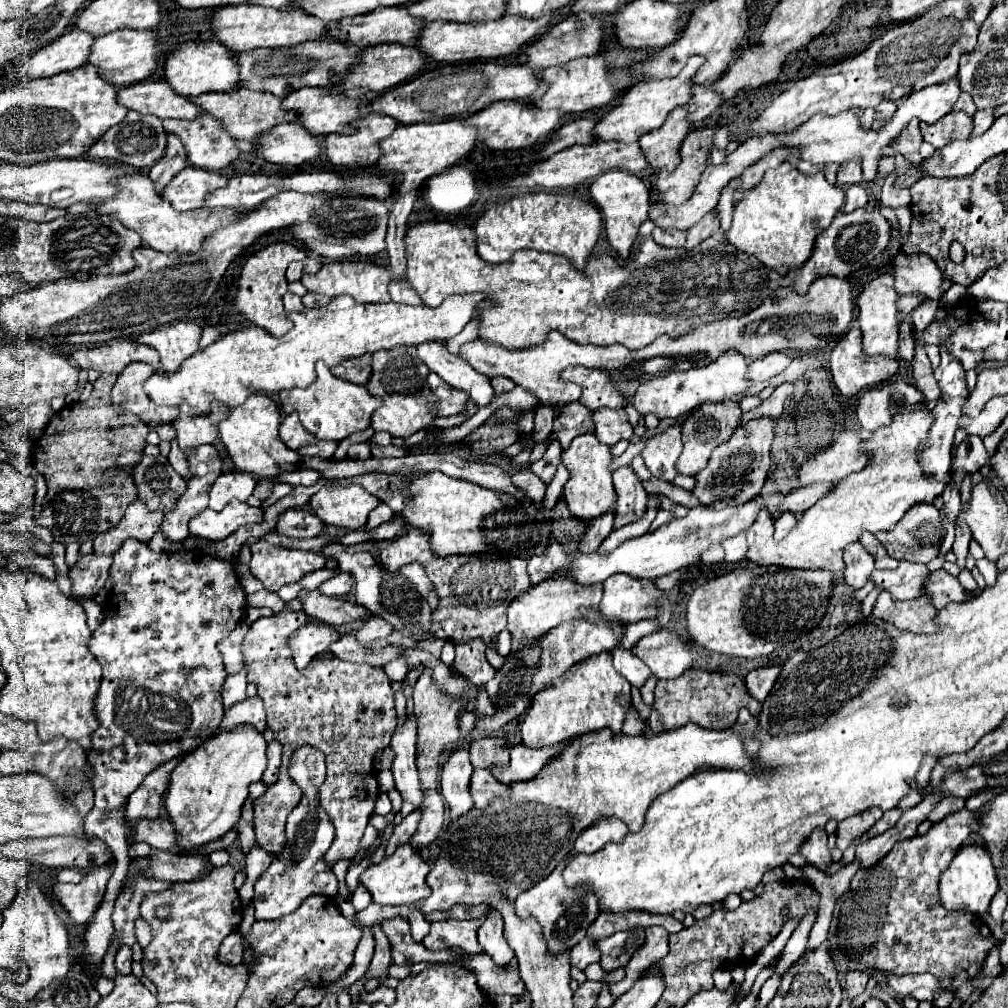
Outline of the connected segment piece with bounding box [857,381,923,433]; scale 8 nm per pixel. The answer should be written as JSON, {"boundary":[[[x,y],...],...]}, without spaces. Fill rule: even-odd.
{"boundary":[[[905,381],[885,383],[865,391],[859,397],[857,419],[865,431],[875,433],[879,427],[891,421],[891,415],[901,413],[921,401],[923,395],[913,385],[907,385]]]}

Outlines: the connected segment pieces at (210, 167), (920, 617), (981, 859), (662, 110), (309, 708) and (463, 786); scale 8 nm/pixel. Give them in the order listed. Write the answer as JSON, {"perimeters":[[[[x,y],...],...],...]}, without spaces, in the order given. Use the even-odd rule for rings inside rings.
{"perimeters":[[[[205,113],[193,121],[167,119],[167,121],[163,121],[163,127],[167,133],[175,133],[183,141],[189,163],[193,167],[199,167],[205,171],[221,171],[241,155],[241,149],[235,145],[235,139],[231,139],[231,135],[227,135],[227,131],[223,131],[223,125],[213,115]]],[[[881,591],[871,615],[881,617],[883,621],[889,621],[905,631],[915,631],[915,633],[939,631],[939,625],[935,623],[937,609],[933,607],[927,595],[921,595],[911,601],[895,601],[891,599],[891,595]]],[[[963,845],[953,861],[949,863],[949,867],[941,873],[941,881],[939,881],[939,893],[941,893],[941,903],[945,909],[963,909],[963,911],[971,911],[971,913],[985,913],[989,909],[989,903],[993,899],[993,895],[997,893],[999,883],[997,883],[997,873],[995,867],[991,863],[989,851],[983,845]]],[[[695,55],[687,61],[687,65],[683,67],[683,71],[677,77],[669,77],[669,79],[649,79],[649,81],[641,81],[637,85],[633,85],[621,99],[621,103],[607,113],[595,127],[595,135],[603,141],[615,139],[615,141],[625,141],[625,143],[633,143],[637,141],[641,135],[657,129],[663,125],[665,117],[669,111],[673,111],[679,105],[685,105],[691,99],[691,87],[693,87],[693,75],[697,73],[697,69],[703,65],[703,57]]],[[[283,609],[281,613],[275,613],[273,617],[257,619],[251,625],[243,641],[243,655],[245,655],[245,665],[249,667],[247,681],[257,685],[257,695],[265,703],[267,723],[273,729],[275,739],[281,741],[283,747],[301,747],[307,743],[325,753],[327,779],[319,787],[319,799],[321,799],[323,809],[329,813],[335,825],[335,841],[325,857],[325,863],[331,867],[339,859],[351,859],[357,851],[359,839],[363,837],[369,815],[373,813],[373,807],[375,807],[375,799],[379,795],[373,759],[377,751],[389,747],[391,735],[397,727],[397,717],[395,717],[395,707],[393,707],[393,691],[381,667],[371,667],[367,663],[359,665],[359,663],[331,657],[323,661],[311,661],[303,671],[295,669],[291,650],[287,646],[288,637],[299,627],[307,625],[307,618],[305,611]]],[[[461,745],[451,753],[449,761],[441,771],[441,793],[451,809],[451,821],[461,819],[469,811],[475,809],[475,803],[469,793],[473,767],[469,763],[469,745]]]]}

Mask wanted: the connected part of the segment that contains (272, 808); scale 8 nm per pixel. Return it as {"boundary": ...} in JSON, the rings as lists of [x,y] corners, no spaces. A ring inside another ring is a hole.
{"boundary":[[[283,755],[279,781],[253,803],[257,843],[271,855],[279,855],[285,845],[285,819],[301,799],[301,789],[289,775],[291,755]]]}

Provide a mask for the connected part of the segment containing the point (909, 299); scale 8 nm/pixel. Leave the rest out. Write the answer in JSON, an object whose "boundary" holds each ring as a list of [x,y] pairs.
{"boundary":[[[901,295],[899,299],[897,299],[897,303],[899,303],[899,321],[903,321],[903,317],[909,313],[909,311],[913,311],[919,303],[923,303],[927,297],[923,297],[923,295]]]}

